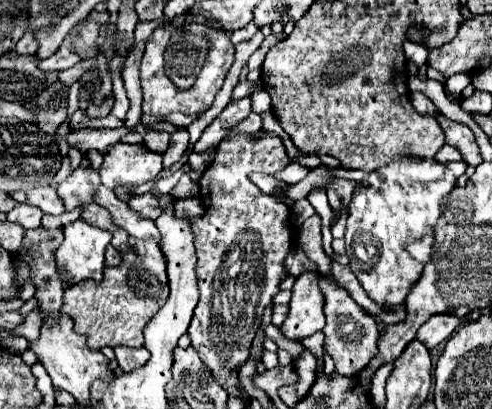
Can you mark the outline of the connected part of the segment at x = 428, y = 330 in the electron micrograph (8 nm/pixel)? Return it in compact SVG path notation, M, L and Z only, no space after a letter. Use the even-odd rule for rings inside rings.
M433 315L423 327L417 331L417 341L421 341L427 349L437 347L441 341L449 339L451 333L461 325L461 319L455 319L451 315Z

